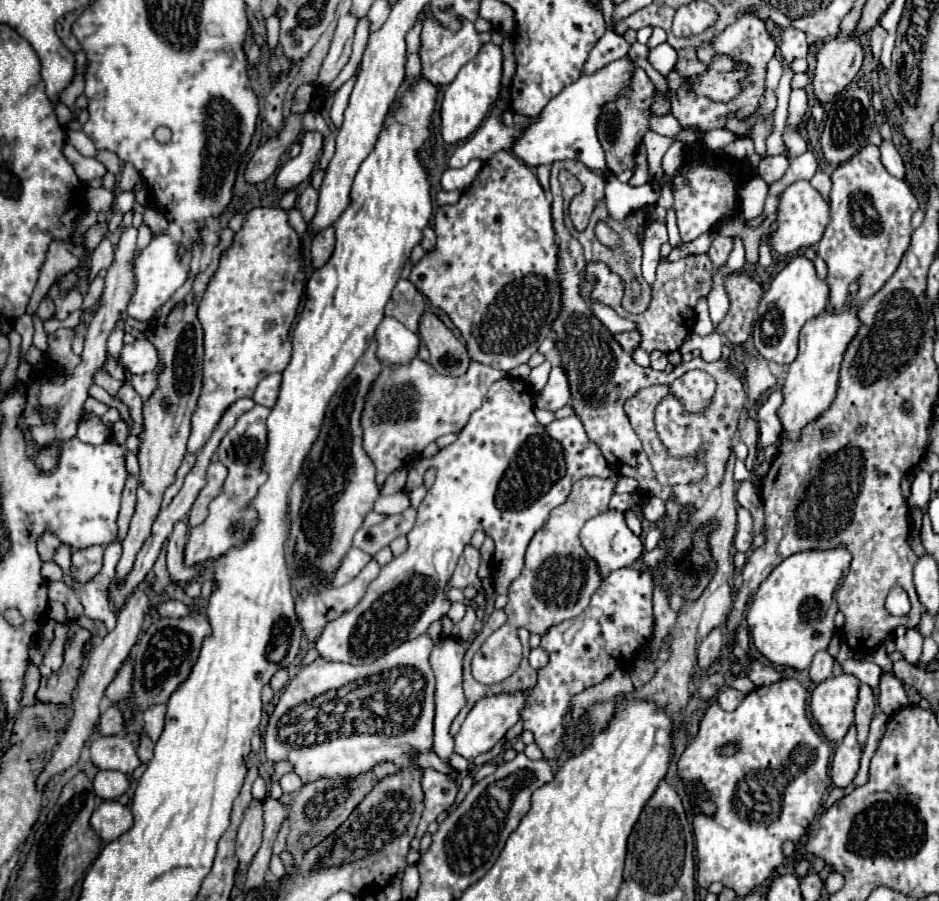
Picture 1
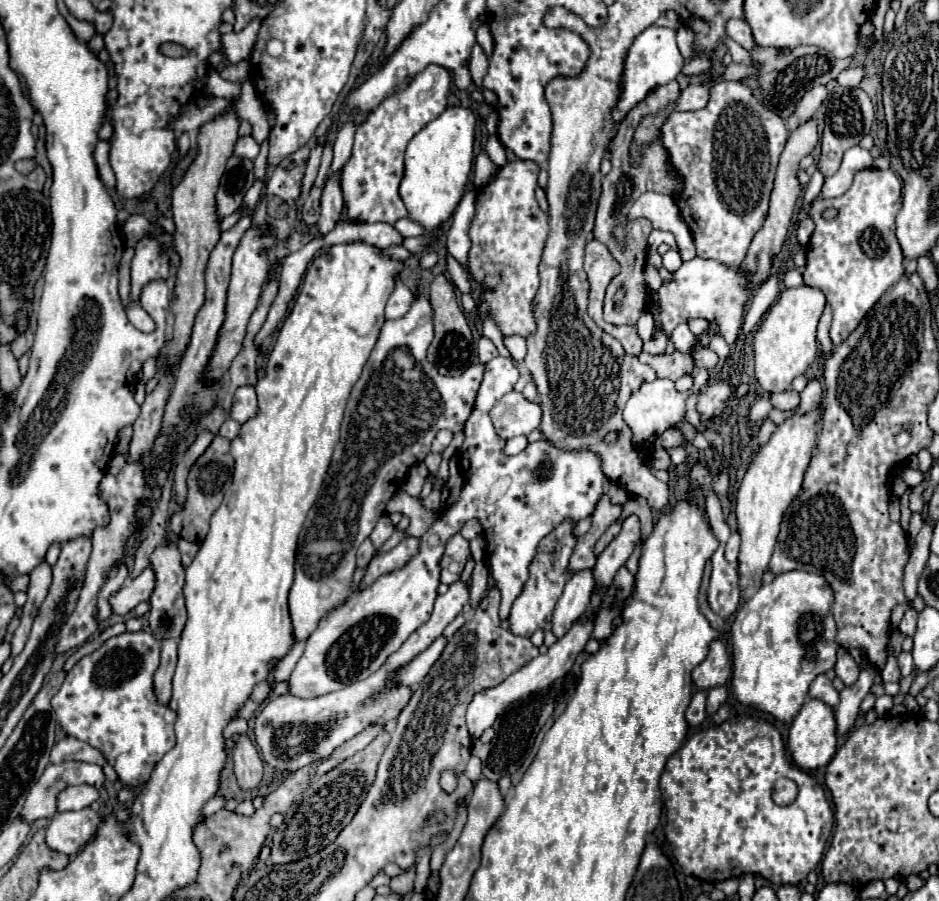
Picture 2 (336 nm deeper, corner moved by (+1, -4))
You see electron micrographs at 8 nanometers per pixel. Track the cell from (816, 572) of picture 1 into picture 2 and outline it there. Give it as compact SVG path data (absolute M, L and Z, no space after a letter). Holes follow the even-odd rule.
M788 571L778 575L772 583L762 585L752 595L752 599L748 599L738 609L732 625L732 663L734 663L732 691L740 703L754 705L760 711L772 713L780 721L794 719L816 675L826 673L836 665L838 643L834 641L836 623L832 617L832 603L834 593L832 587L824 581L824 577L806 571Z

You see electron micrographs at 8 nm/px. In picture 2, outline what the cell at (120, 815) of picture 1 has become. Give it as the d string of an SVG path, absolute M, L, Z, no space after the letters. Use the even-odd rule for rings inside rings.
M90 807L56 813L46 829L46 843L50 849L56 849L70 857L78 855L82 847L96 837L100 823L102 817Z

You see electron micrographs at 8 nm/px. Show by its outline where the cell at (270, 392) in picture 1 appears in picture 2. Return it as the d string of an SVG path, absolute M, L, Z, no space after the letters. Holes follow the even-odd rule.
M238 387L234 393L234 403L232 403L232 411L230 417L238 423L248 421L248 417L256 417L256 391L254 387Z

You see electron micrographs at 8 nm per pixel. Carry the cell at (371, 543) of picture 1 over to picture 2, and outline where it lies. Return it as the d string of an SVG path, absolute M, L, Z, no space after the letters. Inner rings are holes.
M366 539L358 549L358 567L366 567L370 563L372 555L374 555L374 545L370 539Z

